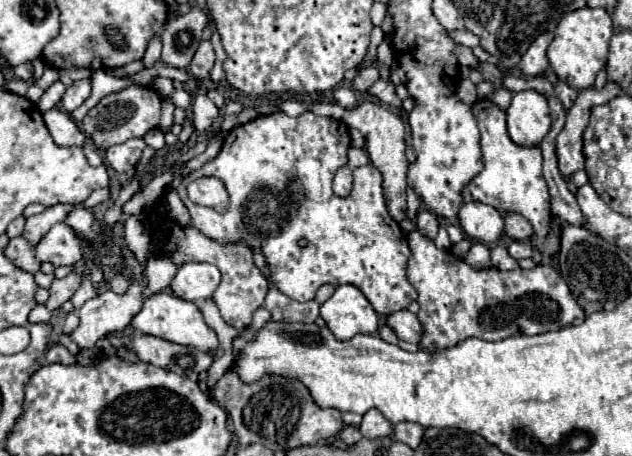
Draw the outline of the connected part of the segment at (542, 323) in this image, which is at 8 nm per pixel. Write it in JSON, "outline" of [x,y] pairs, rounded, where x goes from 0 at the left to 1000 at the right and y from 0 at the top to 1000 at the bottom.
{"outline":[[[653,504],[647,518],[647,544],[650,544],[650,566],[644,575],[644,605],[647,618],[657,627],[663,654],[663,706],[669,715],[669,741],[666,741],[666,768],[672,772],[695,772],[704,763],[717,763],[729,754],[733,746],[752,737],[761,746],[796,746],[805,737],[821,737],[821,732],[859,732],[872,724],[884,724],[894,715],[910,715],[926,702],[926,689],[913,658],[903,649],[897,618],[891,605],[875,588],[875,583],[859,583],[850,579],[840,592],[786,592],[786,588],[764,588],[752,592],[742,583],[736,570],[717,561],[710,548],[695,548],[685,526],[669,518],[666,509]]]}

